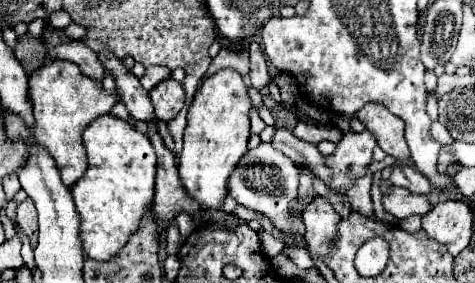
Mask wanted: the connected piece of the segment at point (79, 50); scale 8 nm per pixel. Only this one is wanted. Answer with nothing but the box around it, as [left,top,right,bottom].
[48,42,104,84]

